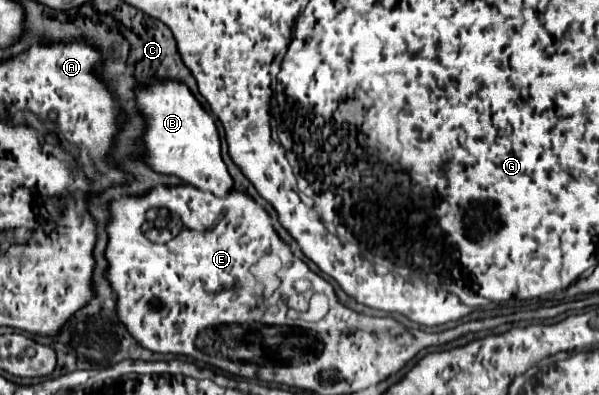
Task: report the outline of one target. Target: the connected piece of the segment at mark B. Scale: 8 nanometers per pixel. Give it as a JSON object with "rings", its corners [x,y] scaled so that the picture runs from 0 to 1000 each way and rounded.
{"rings":[[[254,200],[247,225],[227,225],[227,256],[247,306],[240,367],[247,377],[244,408],[257,433],[294,443],[307,463],[364,499],[387,478],[387,448],[367,397],[367,352],[357,301],[337,276],[311,215]]]}

